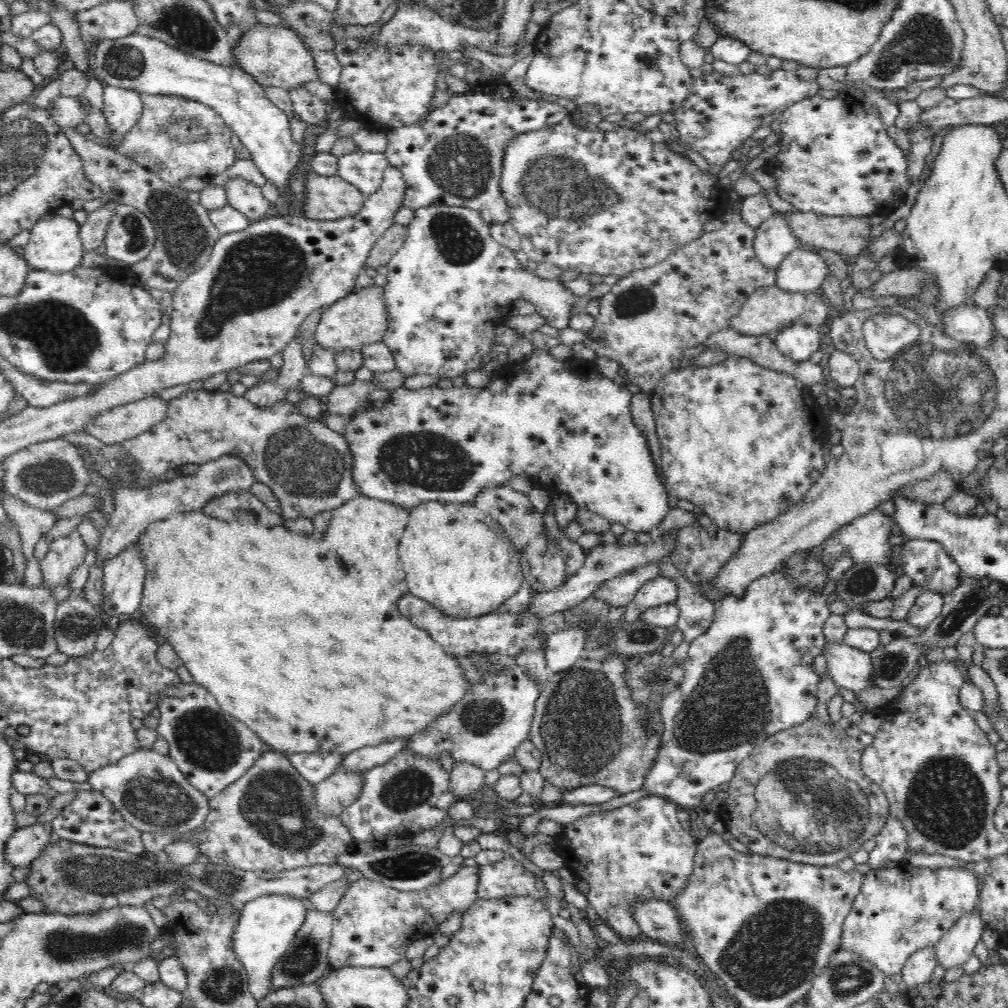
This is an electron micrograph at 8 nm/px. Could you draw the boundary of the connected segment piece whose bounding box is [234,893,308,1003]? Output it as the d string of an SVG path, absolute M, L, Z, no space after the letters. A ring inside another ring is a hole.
M264 893L242 906L240 924L234 936L238 957L251 979L252 996L260 1003L268 994L270 968L289 950L308 916L308 898L284 893Z

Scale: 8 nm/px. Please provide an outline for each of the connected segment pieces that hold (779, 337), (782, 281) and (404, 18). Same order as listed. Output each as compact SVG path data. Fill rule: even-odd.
M792 323L783 326L772 335L778 350L795 362L808 361L814 352L820 350L820 335L818 325Z
M796 247L791 250L781 261L778 269L774 270L774 284L781 290L790 294L802 294L806 292L815 292L821 288L825 273L828 272L828 266L825 264L822 256L814 251L806 251Z
M418 1L399 6L394 17L387 22L380 32L372 36L372 40L388 41L391 42L391 45L404 44L406 41L411 44L420 42L430 46L434 51L460 51L461 47L470 46L488 52L488 46L492 42L496 42L499 30L500 28L494 28L494 30L488 30L488 32L470 31L452 21L447 21L445 13L435 12L432 8Z

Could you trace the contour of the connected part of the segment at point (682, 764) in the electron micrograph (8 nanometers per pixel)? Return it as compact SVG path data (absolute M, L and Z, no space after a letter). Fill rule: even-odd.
M772 572L745 584L742 594L729 593L719 601L712 615L711 623L688 645L688 658L682 668L683 677L680 684L672 688L662 698L662 719L664 719L662 748L660 748L658 760L650 771L646 784L644 784L644 787L652 790L652 795L665 797L675 805L677 804L678 807L696 808L696 806L701 806L706 794L717 790L719 786L731 780L738 763L749 752L752 752L756 744L782 732L790 731L795 726L809 721L810 716L816 715L817 690L820 686L821 676L814 672L813 664L816 656L822 654L826 642L826 635L822 630L824 630L825 620L830 615L828 607L826 599L821 599L821 596L813 596L807 591L798 591L783 576Z

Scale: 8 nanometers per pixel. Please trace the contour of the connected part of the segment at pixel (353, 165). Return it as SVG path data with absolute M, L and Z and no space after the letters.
M357 147L353 152L341 156L338 166L337 174L369 196L381 187L383 172L389 162L382 152L364 152Z

